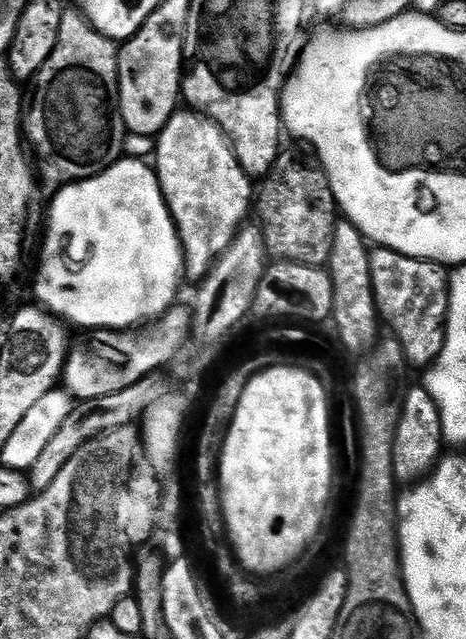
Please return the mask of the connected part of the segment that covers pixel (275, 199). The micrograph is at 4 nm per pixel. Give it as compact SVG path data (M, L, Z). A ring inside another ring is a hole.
M282 151L277 157L277 162L273 164L273 170L270 171L268 177L264 178L262 187L259 189L259 201L261 197L261 213L265 216L265 225L263 224L263 232L265 235L265 248L274 258L283 261L298 261L304 265L320 265L324 266L328 262L331 255L331 243L333 242L333 232L337 226L339 220L339 210L337 207L337 200L333 198L333 192L331 191L331 183L329 182L329 176L325 174L325 170L321 168L320 164L316 160L304 157L301 153L289 153L289 151Z

